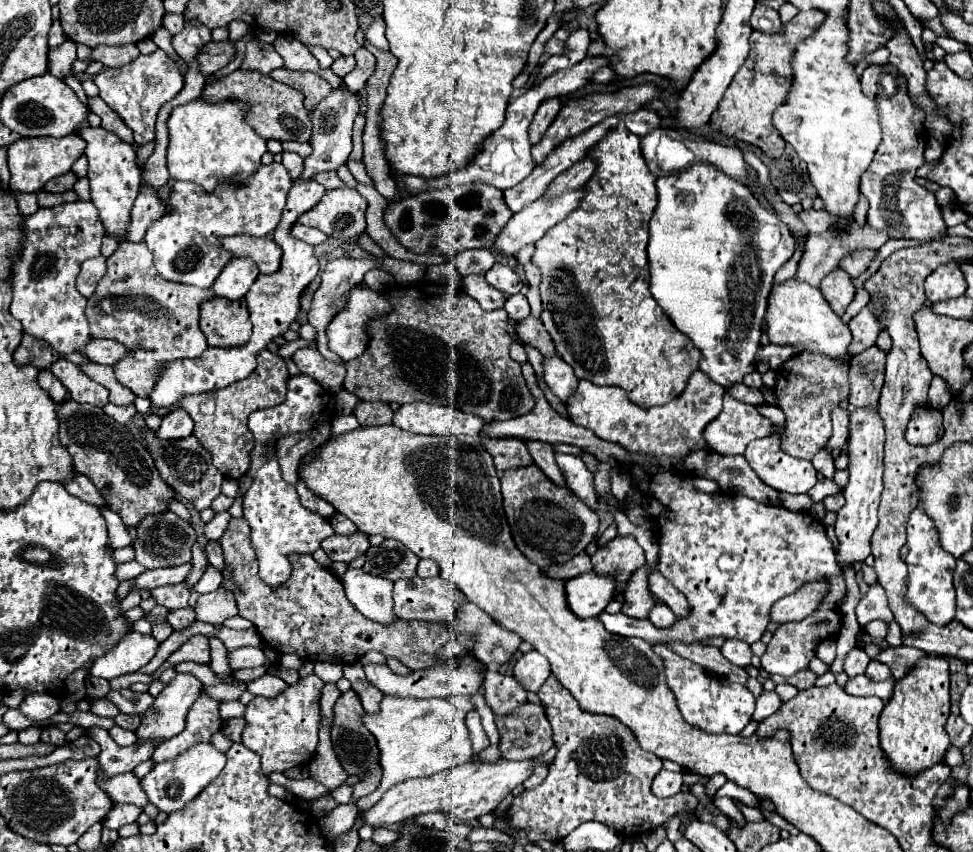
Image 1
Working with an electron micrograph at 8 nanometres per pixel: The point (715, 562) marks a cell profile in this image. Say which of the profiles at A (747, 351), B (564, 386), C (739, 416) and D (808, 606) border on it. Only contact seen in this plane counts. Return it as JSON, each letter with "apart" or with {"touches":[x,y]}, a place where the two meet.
{"A":{"touches":[712,379]},"B":{"touches":[573,393]},"C":{"touches":[713,419]},"D":{"touches":[795,591]}}

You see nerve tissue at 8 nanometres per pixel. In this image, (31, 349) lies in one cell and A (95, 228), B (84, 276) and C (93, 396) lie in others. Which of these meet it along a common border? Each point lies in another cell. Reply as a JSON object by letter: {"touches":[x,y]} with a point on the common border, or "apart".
{"A":{"touches":[43,342]},"B":"apart","C":{"touches":[55,361]}}

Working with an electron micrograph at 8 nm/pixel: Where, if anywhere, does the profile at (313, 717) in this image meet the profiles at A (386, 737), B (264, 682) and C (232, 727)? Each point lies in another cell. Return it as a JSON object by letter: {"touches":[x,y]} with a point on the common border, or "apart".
{"A":"apart","B":{"touches":[273,697]},"C":{"touches":[243,729]}}

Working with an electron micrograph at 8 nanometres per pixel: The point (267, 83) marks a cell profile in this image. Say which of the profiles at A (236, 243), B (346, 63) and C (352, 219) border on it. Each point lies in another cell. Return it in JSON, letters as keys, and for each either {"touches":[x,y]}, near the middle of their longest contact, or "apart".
{"A":"apart","B":"apart","C":"apart"}

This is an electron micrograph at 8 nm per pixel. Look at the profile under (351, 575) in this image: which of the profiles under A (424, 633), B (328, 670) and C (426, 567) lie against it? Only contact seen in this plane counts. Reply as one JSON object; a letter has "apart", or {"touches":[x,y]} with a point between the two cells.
{"A":{"touches":[358,609]},"B":"apart","C":"apart"}

